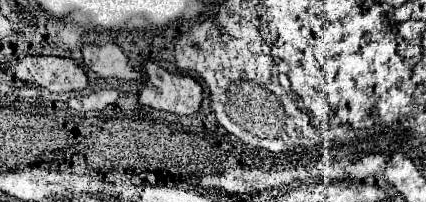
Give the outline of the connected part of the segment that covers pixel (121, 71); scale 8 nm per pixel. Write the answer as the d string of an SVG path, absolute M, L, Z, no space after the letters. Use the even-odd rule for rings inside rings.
M109 43L109 45L81 45L83 63L95 71L99 77L117 77L117 79L139 79L139 73L129 65L129 59L123 51Z

